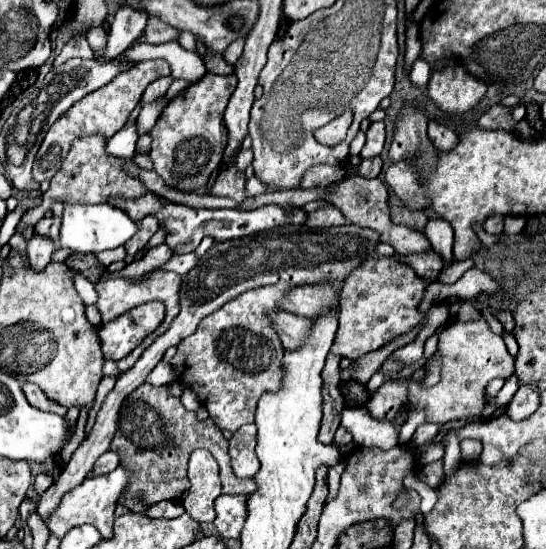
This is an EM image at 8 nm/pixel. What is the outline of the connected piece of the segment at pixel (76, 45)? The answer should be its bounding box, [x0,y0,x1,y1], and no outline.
[52,37,94,67]

